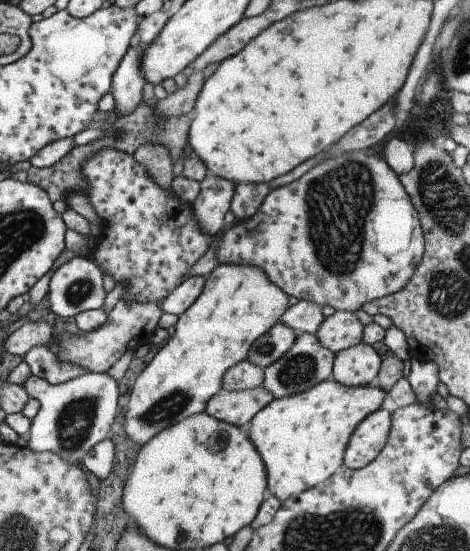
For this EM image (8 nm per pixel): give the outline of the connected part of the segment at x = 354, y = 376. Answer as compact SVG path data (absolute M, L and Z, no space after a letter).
M360 342L334 353L331 378L347 387L370 385L375 382L380 361L373 347Z

